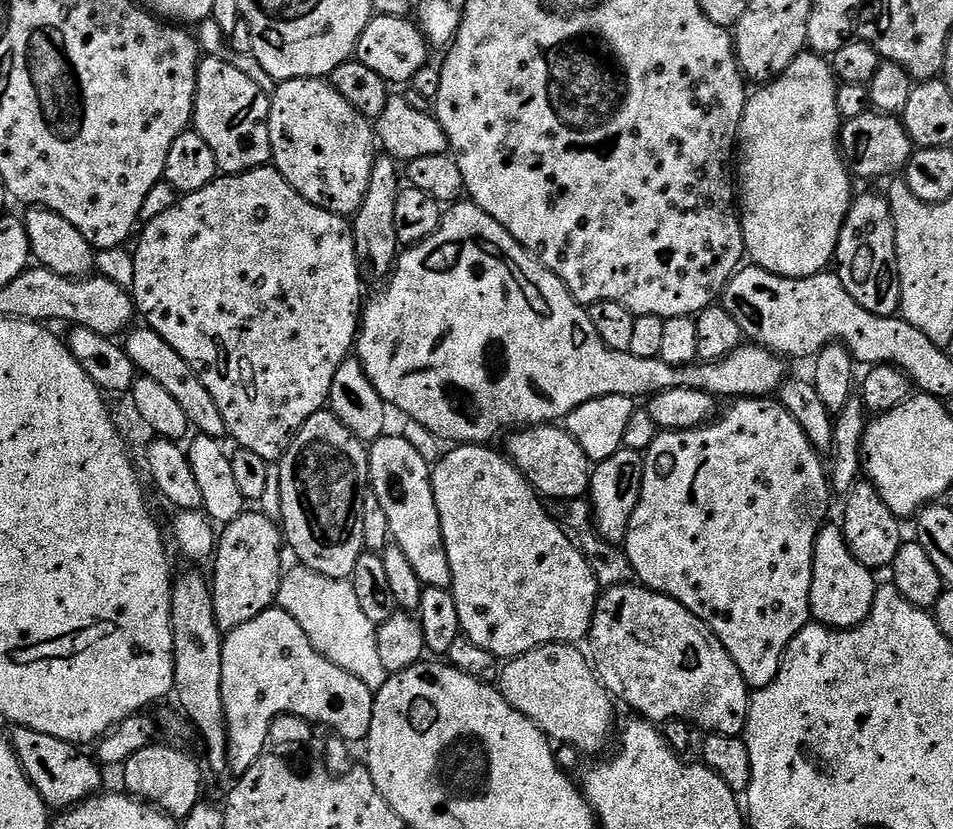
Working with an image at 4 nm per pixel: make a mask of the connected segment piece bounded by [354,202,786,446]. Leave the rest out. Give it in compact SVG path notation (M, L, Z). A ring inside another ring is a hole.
M457 202L451 205L443 213L440 228L434 230L434 234L430 234L430 238L405 247L397 255L396 266L387 277L384 286L385 288L369 304L367 301L363 305L360 330L356 334L354 345L355 355L362 362L370 382L374 382L374 390L378 390L385 405L392 407L393 404L401 412L402 417L420 422L426 430L432 431L439 441L452 440L448 442L456 446L462 444L487 445L492 442L495 436L502 435L501 437L503 437L505 433L517 426L535 426L563 421L572 411L578 410L584 403L590 402L592 399L606 398L607 395L647 398L653 396L655 392L665 392L675 388L693 388L694 390L711 392L717 398L723 398L723 396L728 396L727 398L771 397L786 379L785 361L775 352L769 352L767 348L759 346L742 346L721 360L697 362L686 368L675 368L662 362L659 358L634 358L634 354L629 352L610 350L610 346L606 346L606 342L602 342L602 338L598 338L598 330L594 330L594 322L590 322L587 307L575 300L570 294L570 290L562 282L562 278L558 278L558 274L546 270L546 266L542 266L539 258L530 250L526 250L518 242L518 238L514 238L514 234L510 234L510 230L506 230L506 226L502 226L502 222L496 222L490 214L486 214L486 210L482 210L471 202ZM492 360L497 360L500 363L500 369L497 372L492 372Z

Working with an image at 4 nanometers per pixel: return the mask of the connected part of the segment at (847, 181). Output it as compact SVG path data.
M805 50L794 58L794 62L790 62L790 66L783 74L777 76L774 80L768 81L765 85L757 87L749 95L748 105L744 108L738 137L738 211L740 225L744 231L744 250L747 259L755 267L770 270L770 274L778 274L786 278L810 278L814 274L825 271L833 263L838 238L842 234L846 214L850 210L854 199L854 191L852 192L854 177L848 171L848 166L844 163L844 153L840 150L842 121L838 110L837 87L838 81L832 72L831 63L823 55Z

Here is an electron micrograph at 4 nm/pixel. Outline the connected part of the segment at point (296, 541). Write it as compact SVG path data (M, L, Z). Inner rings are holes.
M330 410L314 414L298 430L292 439L292 445L286 450L283 460L279 461L280 473L280 514L282 535L287 547L297 556L303 567L314 570L318 574L326 574L326 578L347 580L354 574L354 566L358 566L358 558L364 551L362 538L362 506L364 496L370 490L368 478L368 448L365 441L360 440Z

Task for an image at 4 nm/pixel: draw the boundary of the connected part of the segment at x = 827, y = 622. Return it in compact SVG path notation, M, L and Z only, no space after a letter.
M825 523L814 542L812 581L810 582L811 619L825 628L856 628L870 614L878 587L873 569L862 566L846 546L844 529L839 523Z

